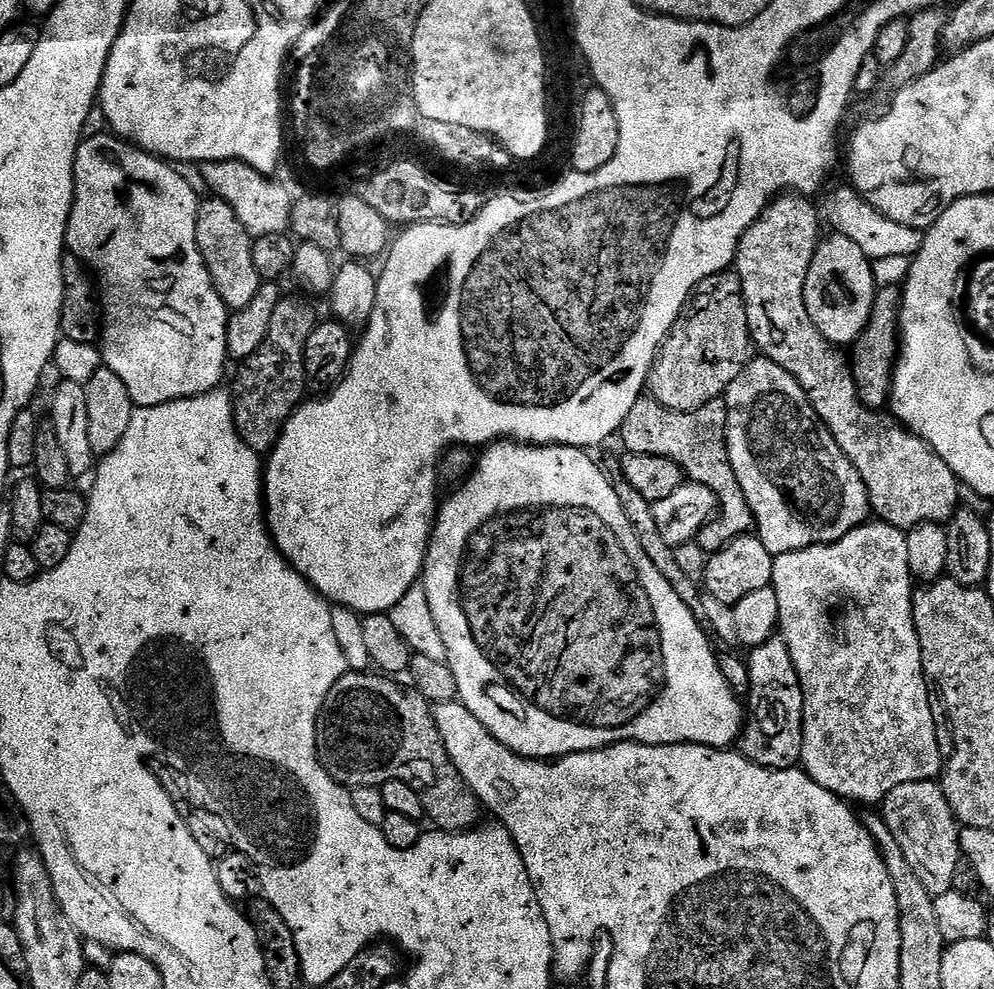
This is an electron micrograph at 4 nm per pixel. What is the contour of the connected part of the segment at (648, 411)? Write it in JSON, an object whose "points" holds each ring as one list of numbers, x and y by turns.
{"points":[[642,398,634,406,634,410,630,410,630,414,626,414,624,425,621,426,618,433,618,440,621,440,628,447,627,451,631,455,650,454,658,458,666,458,678,465,691,483,701,484,714,492,719,504,718,518,705,525,695,537,696,543,700,544,702,550,709,554,722,550,731,540,736,540,739,536,751,533,754,528,752,511,746,502,746,494,742,494,742,486,738,486,738,477,734,475,734,470,728,461,727,425,728,407,724,405,723,399,710,402,693,412,679,412,678,410,670,410,651,398]]}

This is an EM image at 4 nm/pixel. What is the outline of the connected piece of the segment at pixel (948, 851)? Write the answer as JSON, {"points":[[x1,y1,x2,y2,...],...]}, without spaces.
{"points":[[936,780,906,782,906,786,894,786,882,801,882,815,890,834,894,834,906,863,914,869,914,874,930,890,934,897,952,891,954,870,962,862,960,851,960,829,956,815,946,802,946,794]]}

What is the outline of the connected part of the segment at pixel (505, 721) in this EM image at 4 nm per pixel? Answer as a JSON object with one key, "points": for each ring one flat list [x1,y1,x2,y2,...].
{"points":[[496,442,496,443,493,443,493,444,492,444,492,445,491,445,491,446,488,446,488,447,485,447,485,448,484,448,484,449,483,449,483,452,482,452,482,455,481,455,481,456,480,456,480,457,479,457,479,459,477,459,477,461,476,461,476,471,475,471,475,472,473,472,473,473,472,473,472,475,471,475,471,476,469,476,469,477,468,477,468,479,467,479,467,480,465,480,465,481,464,481,464,483,463,483,463,484,461,484,461,485,459,485,459,487,457,487,457,488,456,488,456,489,455,489,455,491,453,491,453,492,456,492,456,493,454,493,454,494,453,494,453,496,452,496,452,497,450,497,450,498,449,498,449,500,448,500,448,501,446,501,446,502,445,502,445,504,444,504,444,501,443,501,443,503,441,503,441,504,440,504,440,505,439,505,439,508,438,508,438,515,437,515,437,517,436,517,436,519,435,519,435,521,434,521,434,523,433,523,433,525,432,525,432,536,431,536,431,537,430,537,430,538,429,538,429,539,428,539,428,553,427,553,427,554,426,554,426,558,425,558,425,559,424,559,424,570,423,570,423,573,422,573,422,583,423,583,423,586,424,586,424,589,425,589,425,590,426,590,426,598,430,598,430,614,434,614,434,622,435,622,435,623,436,623,436,625,438,625,438,634,442,634,442,642,446,642,446,654,447,654,447,655,448,655,448,658,447,658,447,661,446,661,446,662,447,662,447,664,448,664,448,665,449,665,449,666,451,666,451,667,452,667,452,669,453,669,453,670,454,670,454,678,455,678,455,679,456,679,456,681,457,681,457,682,458,682,458,700,459,700,459,703,461,703,461,704,464,704,464,705,465,705,465,706,466,706,466,710,470,710,470,714,474,714,474,718,478,718,478,722,482,722,482,726,486,726,486,730,490,730,490,734,494,734,494,738,498,738,498,742,502,742,502,746,506,746,506,747,507,747,507,748,509,748,509,749,510,749,510,750,514,750,514,751,515,751,515,752,517,752,517,754,519,754,519,756,529,756,529,758,531,758,531,759,532,759,532,760,551,760,551,759,553,759,553,758,559,758,559,757,561,757,561,756,569,756,569,755,570,755,570,754,574,754,574,753,575,753,575,752,589,752,589,751,590,751,590,750,594,750,594,749,595,749,595,748,608,748,608,747,609,747,609,746,610,746,610,745,611,745,611,744,619,744,619,743,621,743,621,742,631,742,631,743,634,743,634,744,701,744,701,745,702,745,702,746,710,746,710,747,711,747,711,748,722,748,722,749,725,749,725,750,728,750,728,749,731,749,731,748,732,748,732,747,733,747,733,745,735,745,735,744,736,744,736,743,737,743,737,741,739,741,739,739,740,739,740,734,741,734,741,731,742,731,742,729,743,729,743,727,744,727,744,721,745,721,745,719,746,719,746,716,745,716,745,713,744,713,744,712,743,712,743,711,742,711,742,704,741,704,741,701,740,701,740,704,739,704,739,702,738,702,738,701,736,701,736,696,735,696,735,694,734,694,734,693,732,693,732,688,731,688,731,686,730,686,730,685,728,685,728,680,727,680,727,678,726,678,726,677,724,677,724,672,723,672,723,670,722,670,722,669,720,669,720,664,719,664,719,662,718,662,718,661,716,661,716,656,715,656,715,654,714,654,714,653,712,653,712,644,711,644,711,642,710,642,710,641,708,641,708,635,709,635,709,633,708,633,708,632,707,632,707,631,705,631,705,629,703,629,703,628,701,628,701,626,700,626,700,623,699,623,699,622,698,622,698,621,696,621,696,619,695,619,695,618,694,618,694,614,693,614,693,613,692,613,692,611,691,611,691,610,690,610,690,609,688,609,688,607,687,607,687,606,686,606,686,602,682,602,682,598,678,598,678,594,674,594,674,586,670,586,670,582,666,582,666,578,662,578,662,574,658,574,658,569,657,569,657,568,655,568,655,567,654,567,654,562,650,562,650,558,646,558,646,553,644,553,644,551,643,551,643,550,642,550,642,546,641,546,641,545,640,545,640,543,639,543,639,542,638,542,638,538,637,538,637,537,636,537,636,535,635,535,635,534,634,534,634,530,633,530,633,529,632,529,632,527,631,527,631,526,630,526,630,522,629,522,629,520,627,520,627,519,626,519,626,514,625,514,625,512,624,512,624,511,623,511,623,510,622,510,622,502,618,502,618,494,617,494,617,493,616,493,616,486,615,486,615,483,613,483,613,481,612,481,612,480,611,480,611,479,610,479,610,480,609,480,609,481,608,481,608,480,607,480,607,478,606,478,606,477,604,477,604,472,603,472,603,470,602,470,602,469,600,469,600,468,599,468,599,466,598,466,598,465,596,465,596,464,595,464,595,462,594,462,594,461,592,461,592,460,591,460,591,458,590,458,590,457,588,457,588,456,591,456,591,455,589,455,589,453,588,453,588,452,587,452,587,451,585,451,585,449,583,449,583,448,571,448,571,447,570,447,570,446,566,446,566,445,565,445,565,444,525,444,525,443,523,443,523,442]]}

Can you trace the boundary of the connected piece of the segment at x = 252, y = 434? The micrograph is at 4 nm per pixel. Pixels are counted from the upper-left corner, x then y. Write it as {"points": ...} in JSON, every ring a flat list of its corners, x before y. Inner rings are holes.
{"points":[[285,295,270,317,270,331,262,346,250,358,239,361,236,381,230,387,232,413,238,434,255,452,271,452,286,422,305,403,308,376,304,373,304,355,306,342,314,334,317,323,316,312,306,301]]}

